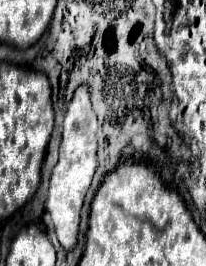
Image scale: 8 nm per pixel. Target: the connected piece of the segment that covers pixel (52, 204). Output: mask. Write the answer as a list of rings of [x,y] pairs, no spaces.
[[[79,85],[73,99],[67,105],[63,119],[63,141],[59,147],[59,161],[55,163],[49,179],[49,195],[45,201],[45,211],[51,215],[57,239],[65,249],[73,249],[79,233],[79,213],[83,207],[85,193],[91,185],[97,167],[97,115],[91,105],[89,85]]]

